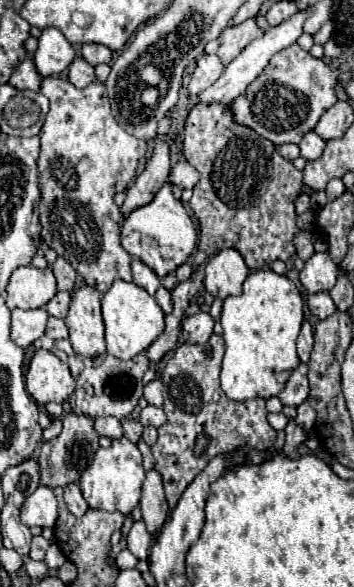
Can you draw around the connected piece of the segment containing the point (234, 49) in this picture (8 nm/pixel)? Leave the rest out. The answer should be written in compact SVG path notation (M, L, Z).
M246 19L236 27L228 27L218 39L210 41L206 45L206 53L216 53L220 55L220 59L224 59L224 63L230 63L236 55L240 55L240 51L248 43L252 43L262 35L264 35L264 29L260 29L254 19Z

